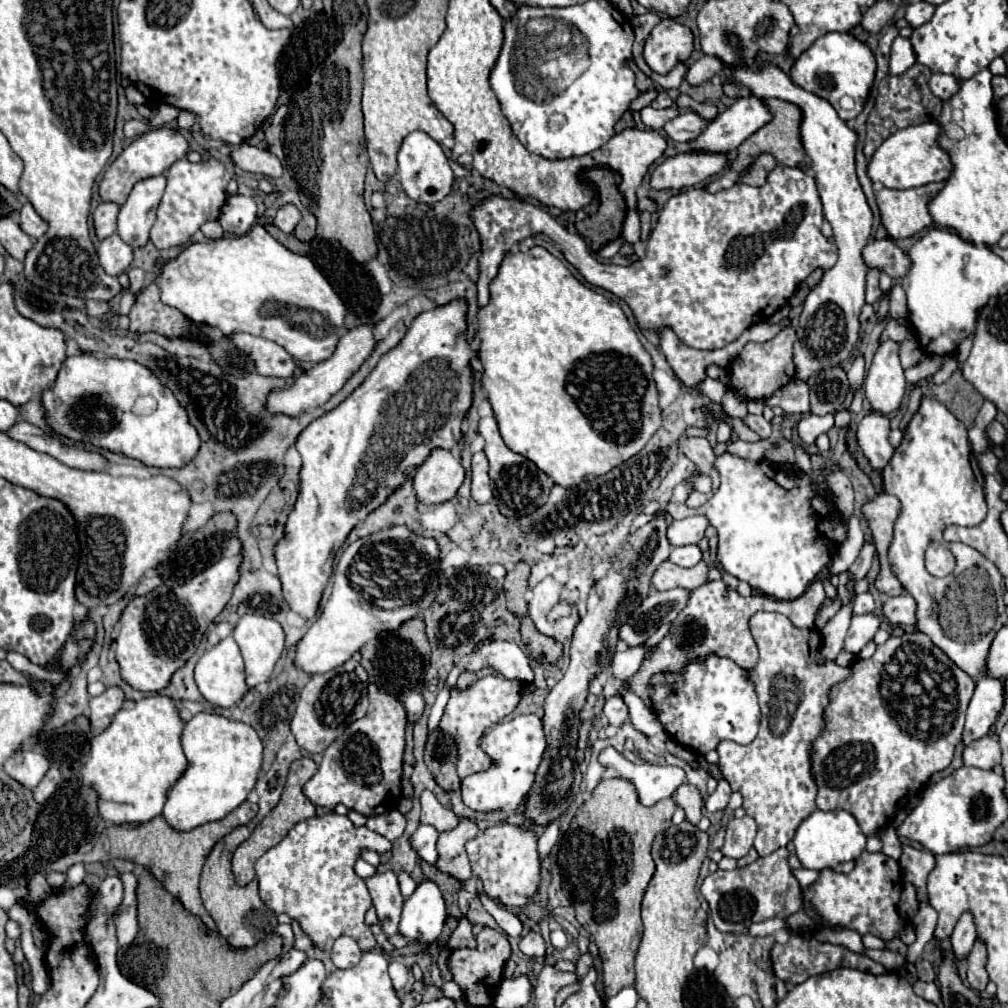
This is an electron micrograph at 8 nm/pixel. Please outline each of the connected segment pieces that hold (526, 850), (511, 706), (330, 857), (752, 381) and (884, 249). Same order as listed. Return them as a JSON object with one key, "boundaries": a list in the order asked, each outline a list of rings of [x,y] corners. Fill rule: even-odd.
{"boundaries":[[[[498,823],[494,827],[488,827],[486,831],[478,833],[476,839],[468,841],[466,851],[468,851],[470,863],[472,863],[472,873],[482,881],[484,893],[490,899],[494,899],[496,903],[506,905],[506,907],[524,907],[532,899],[532,895],[540,883],[540,859],[538,859],[536,847],[538,847],[536,835],[532,831],[524,831],[522,827],[516,827],[510,823]]],[[[494,675],[480,677],[474,683],[470,683],[466,689],[458,689],[458,687],[450,689],[450,699],[438,727],[444,737],[450,737],[456,743],[456,753],[458,753],[456,771],[460,779],[486,771],[494,765],[494,761],[480,749],[478,739],[488,727],[502,721],[506,715],[510,715],[518,707],[520,689],[522,689],[522,683],[518,679],[500,679]]],[[[328,811],[322,817],[310,817],[306,821],[296,823],[276,847],[266,851],[256,861],[256,881],[260,885],[260,899],[270,911],[286,913],[288,917],[298,921],[302,931],[312,939],[314,947],[320,951],[330,951],[334,941],[342,935],[352,937],[362,951],[370,951],[376,947],[376,939],[370,927],[364,923],[364,913],[372,907],[372,899],[364,881],[354,873],[354,863],[360,857],[362,849],[372,849],[381,855],[390,851],[390,847],[392,843],[386,837],[366,827],[354,827],[346,815]]],[[[792,327],[782,329],[772,341],[766,343],[746,343],[738,357],[728,365],[730,373],[730,391],[740,395],[742,399],[768,399],[774,391],[790,383],[796,375],[792,363],[792,345],[796,341],[796,331]]],[[[886,237],[882,241],[876,241],[876,239],[870,241],[862,251],[862,259],[864,259],[866,267],[888,273],[892,279],[902,277],[910,265],[908,255],[902,253],[890,237]]]]}

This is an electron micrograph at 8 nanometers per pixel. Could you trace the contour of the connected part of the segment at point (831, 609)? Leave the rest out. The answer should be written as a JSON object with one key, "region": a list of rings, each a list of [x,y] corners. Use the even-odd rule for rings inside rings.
{"region":[[[836,599],[836,601],[832,601],[832,603],[828,603],[826,607],[820,609],[820,613],[818,613],[818,617],[816,617],[816,629],[818,629],[818,631],[836,615],[836,611],[840,609],[840,605],[842,605],[840,599]]]}

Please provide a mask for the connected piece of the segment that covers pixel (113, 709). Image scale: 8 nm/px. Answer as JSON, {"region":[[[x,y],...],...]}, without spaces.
{"region":[[[110,687],[106,689],[102,695],[92,697],[88,707],[90,707],[90,723],[94,729],[104,731],[110,723],[112,717],[120,711],[120,707],[124,705],[124,693],[118,687]]]}

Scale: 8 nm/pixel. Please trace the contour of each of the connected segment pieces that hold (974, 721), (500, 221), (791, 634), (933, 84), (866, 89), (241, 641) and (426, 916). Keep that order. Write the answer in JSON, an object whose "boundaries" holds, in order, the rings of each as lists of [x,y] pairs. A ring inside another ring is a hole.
{"boundaries":[[[[982,677],[976,681],[976,691],[966,709],[964,745],[990,733],[1000,709],[1004,705],[1004,683],[1000,679]]],[[[776,165],[762,187],[750,187],[744,183],[736,183],[730,189],[708,193],[704,189],[686,189],[678,195],[670,197],[660,217],[648,237],[646,255],[626,267],[620,265],[604,265],[598,263],[584,239],[580,235],[568,233],[554,217],[546,211],[524,203],[520,199],[506,199],[502,195],[490,195],[478,201],[470,209],[470,219],[480,235],[480,259],[478,259],[478,307],[488,303],[488,285],[498,273],[498,265],[504,253],[512,251],[520,239],[544,233],[548,235],[562,251],[568,263],[572,263],[578,273],[590,283],[600,289],[614,293],[616,297],[624,299],[632,309],[640,329],[660,331],[664,327],[672,329],[678,339],[694,349],[720,349],[732,343],[742,335],[744,329],[768,321],[780,307],[788,303],[794,295],[798,285],[818,267],[828,271],[834,267],[838,259],[838,249],[832,241],[828,241],[822,233],[822,203],[816,191],[814,177],[806,175],[798,167]]],[[[756,613],[750,619],[750,631],[758,645],[760,659],[748,671],[758,695],[762,721],[756,739],[748,745],[720,741],[718,767],[732,791],[744,797],[746,815],[758,825],[754,847],[760,857],[786,847],[800,821],[816,809],[816,785],[808,769],[808,749],[824,727],[824,705],[828,689],[850,675],[850,667],[838,667],[834,661],[818,663],[820,635],[816,629],[796,629],[780,613]]],[[[932,73],[928,79],[928,85],[930,85],[930,91],[942,101],[952,97],[952,93],[956,93],[956,77],[946,73]]],[[[826,33],[824,37],[816,39],[794,61],[794,65],[790,69],[790,79],[798,87],[826,99],[836,109],[840,119],[848,121],[848,119],[854,119],[862,111],[862,107],[868,99],[868,93],[870,93],[870,87],[874,83],[874,73],[876,73],[876,59],[874,59],[872,51],[868,49],[868,45],[864,45],[850,33]],[[842,97],[850,97],[854,101],[854,107],[842,109],[840,107]]],[[[244,615],[236,623],[232,637],[244,657],[248,687],[266,683],[284,649],[282,625],[260,615]]],[[[424,881],[414,895],[404,901],[398,933],[414,943],[426,945],[438,939],[446,921],[444,897],[434,881]]]]}

